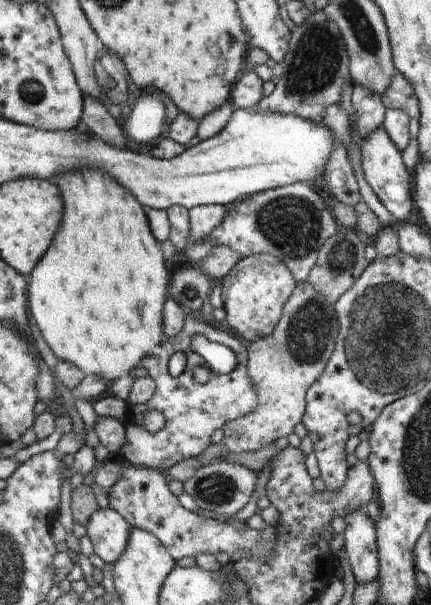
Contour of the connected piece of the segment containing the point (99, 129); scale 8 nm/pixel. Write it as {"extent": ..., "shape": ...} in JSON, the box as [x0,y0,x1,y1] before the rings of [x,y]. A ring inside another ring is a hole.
{"extent":[82,97,129,149],"shape":[[[83,97],[82,127],[90,133],[101,138],[104,143],[117,149],[129,149],[126,147],[122,129],[118,128],[116,120],[110,116],[103,103],[92,97]]]}

